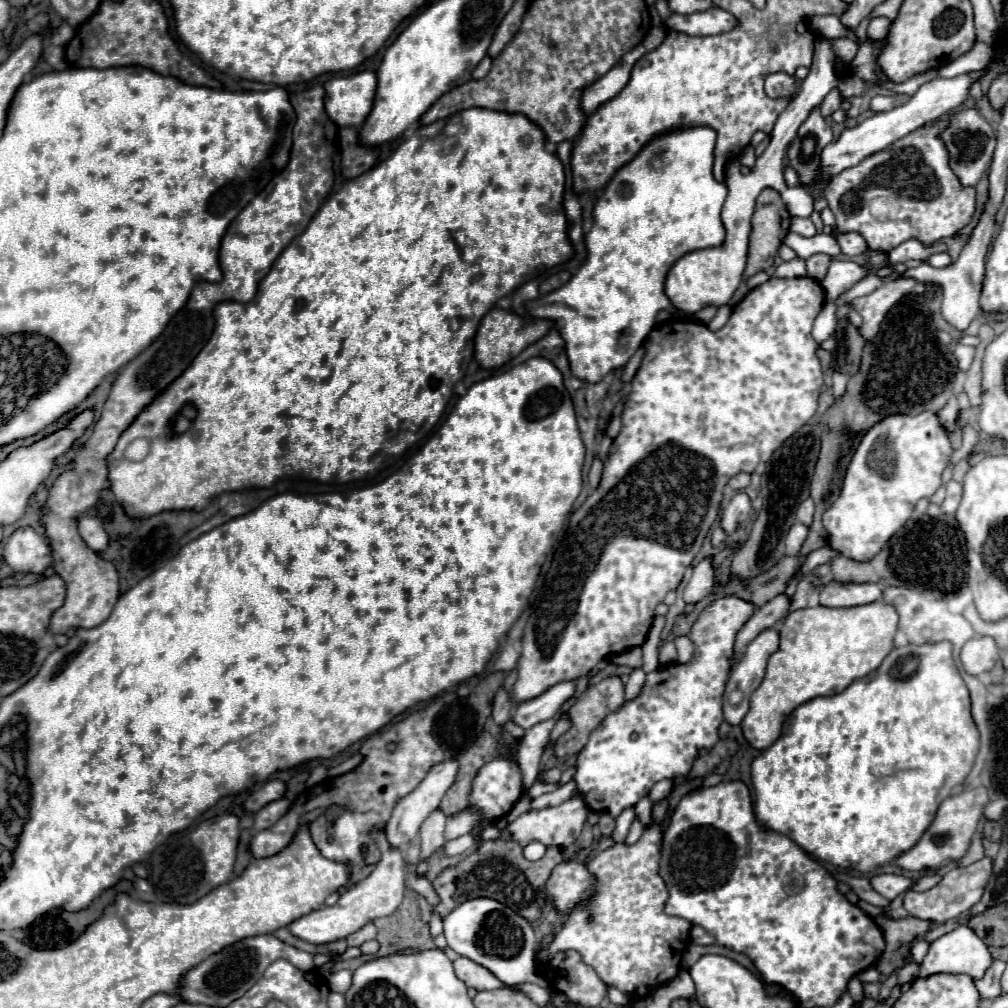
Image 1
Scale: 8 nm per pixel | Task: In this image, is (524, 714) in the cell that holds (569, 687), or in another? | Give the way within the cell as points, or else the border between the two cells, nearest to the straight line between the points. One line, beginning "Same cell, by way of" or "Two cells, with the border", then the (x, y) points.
Same cell, by way of (545, 700)

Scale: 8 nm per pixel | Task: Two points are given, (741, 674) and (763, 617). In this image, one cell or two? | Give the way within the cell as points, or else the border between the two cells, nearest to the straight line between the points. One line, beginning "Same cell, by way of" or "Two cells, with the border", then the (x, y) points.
Two cells, with the border (735, 661), (742, 657), (746, 646), (760, 632), (772, 626), (779, 626)

